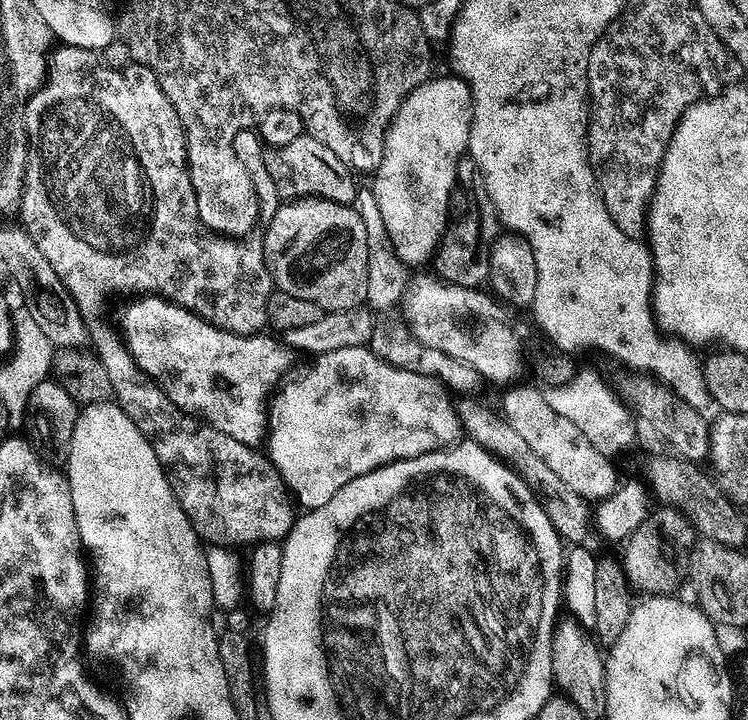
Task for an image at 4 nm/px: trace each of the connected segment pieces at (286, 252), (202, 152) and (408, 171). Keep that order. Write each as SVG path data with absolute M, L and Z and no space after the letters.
M292 198L277 207L272 220L267 221L262 243L264 245L264 259L268 271L272 273L273 285L279 291L290 294L294 298L306 298L306 302L314 302L324 312L350 312L359 309L368 299L368 228L364 224L363 215L355 207L347 204L336 204L333 200L323 198Z
M204 120L198 123L196 133L185 137L185 159L192 189L196 194L200 223L207 231L233 239L247 237L260 220L260 204L254 190L252 176L242 162L237 160L236 150L232 145L236 128L217 128L210 130L212 124L201 128Z
M447 74L448 76L440 76L435 78L429 78L420 84L419 87L413 90L406 99L402 106L397 110L395 119L392 120L391 126L388 128L388 133L384 135L386 138L386 146L384 147L384 157L380 163L379 168L376 169L374 175L371 177L372 184L370 184L370 190L374 194L374 202L376 203L376 209L378 214L382 214L382 226L386 230L388 235L388 241L392 243L392 248L398 254L398 258L404 261L409 266L415 266L415 264L426 265L436 255L437 248L441 245L445 239L444 231L448 228L448 220L450 221L449 208L451 206L451 194L458 188L458 181L456 179L456 167L460 165L462 157L465 155L468 147L468 125L472 123L472 91L470 86L466 83L462 77L455 74Z

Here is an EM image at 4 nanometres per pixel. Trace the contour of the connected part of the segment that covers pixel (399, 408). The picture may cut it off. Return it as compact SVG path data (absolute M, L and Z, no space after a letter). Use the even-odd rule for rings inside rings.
M368 346L343 348L342 350L334 350L336 356L328 356L328 360L314 360L311 365L312 368L304 368L297 374L297 380L285 379L279 385L278 391L271 397L270 403L267 405L266 420L270 431L266 436L266 445L268 444L266 456L276 475L283 482L283 485L287 489L289 487L293 494L296 495L297 500L302 506L301 509L311 510L313 508L320 508L326 502L330 502L330 498L334 498L334 494L338 494L338 490L342 490L342 486L346 486L346 482L350 482L367 472L373 472L384 464L392 464L396 460L409 460L415 456L422 456L427 452L439 452L441 449L449 447L457 439L456 412L452 409L451 402L446 397L439 396L423 380L425 377L421 373L412 372L408 368L401 368L395 364L390 364L383 355L375 356L370 349L371 347ZM348 376L368 376L368 380L364 380L364 384L356 384L356 388L352 388L352 392L348 392ZM368 388L376 388L376 400L372 400L372 408L368 408Z

